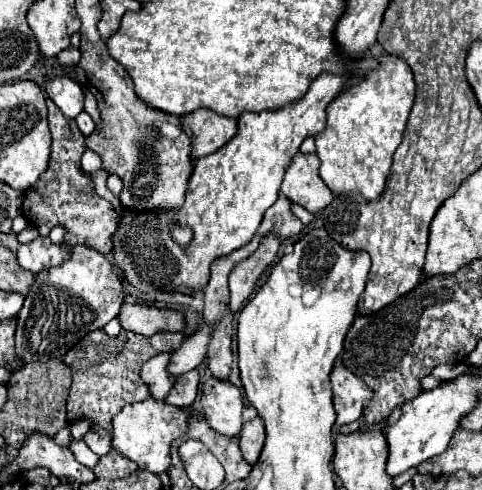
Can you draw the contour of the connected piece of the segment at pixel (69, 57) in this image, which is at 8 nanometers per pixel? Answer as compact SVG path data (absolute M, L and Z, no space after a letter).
M69 47L69 49L61 51L61 53L57 55L57 59L59 59L59 63L61 63L63 67L75 67L77 61L81 59L81 51L75 49L75 47Z

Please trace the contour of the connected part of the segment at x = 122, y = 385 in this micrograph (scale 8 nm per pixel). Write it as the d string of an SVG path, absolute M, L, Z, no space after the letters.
M103 329L91 331L87 337L83 337L83 341L79 341L79 345L69 349L63 359L73 371L73 385L67 399L67 421L75 423L79 419L89 419L91 425L111 433L111 421L123 409L123 405L151 397L147 385L141 379L141 365L159 353L179 349L183 337L183 333L157 333L145 337L125 329L121 335L109 337Z

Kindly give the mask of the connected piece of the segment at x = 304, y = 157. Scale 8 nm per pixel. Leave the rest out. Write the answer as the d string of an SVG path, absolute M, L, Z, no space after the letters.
M295 153L285 169L281 185L281 193L285 193L291 203L305 207L309 213L317 213L333 201L331 189L319 177L319 165L321 161L315 153Z

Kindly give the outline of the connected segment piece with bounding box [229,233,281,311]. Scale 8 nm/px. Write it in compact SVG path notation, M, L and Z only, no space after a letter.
M267 233L267 237L263 237L261 245L257 247L257 251L251 257L247 257L245 261L235 265L235 269L229 275L229 291L231 291L229 307L231 307L231 311L237 311L243 307L243 303L251 295L259 275L275 259L279 247L281 247L279 235Z

